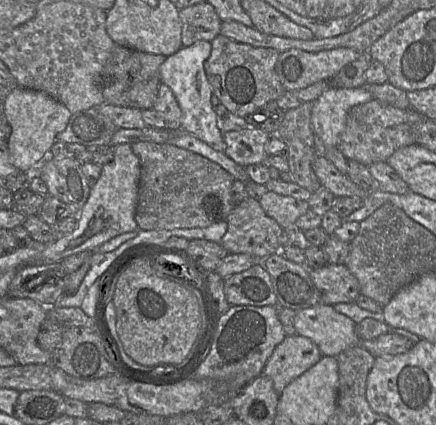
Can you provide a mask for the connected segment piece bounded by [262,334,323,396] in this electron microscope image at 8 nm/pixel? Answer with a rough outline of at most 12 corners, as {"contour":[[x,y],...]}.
{"contour":[[309,338],[276,346],[262,374],[277,394],[323,357]]}

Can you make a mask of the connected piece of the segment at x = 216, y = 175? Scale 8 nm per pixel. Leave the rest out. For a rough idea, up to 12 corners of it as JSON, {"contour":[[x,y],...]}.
{"contour":[[135,142],[140,230],[206,228],[236,203],[219,164]]}

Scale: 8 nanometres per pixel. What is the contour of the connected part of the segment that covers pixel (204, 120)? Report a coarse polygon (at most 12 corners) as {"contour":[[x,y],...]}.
{"contour":[[206,40],[180,48],[160,79],[180,106],[181,129],[225,152],[211,104]]}

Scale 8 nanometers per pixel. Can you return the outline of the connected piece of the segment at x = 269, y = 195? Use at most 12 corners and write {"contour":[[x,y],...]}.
{"contour":[[270,190],[258,199],[283,230],[310,209],[308,201]]}

